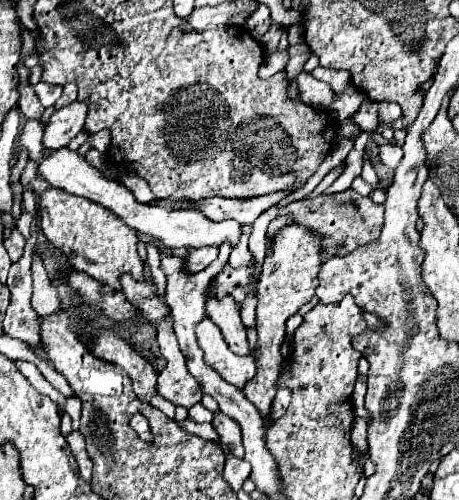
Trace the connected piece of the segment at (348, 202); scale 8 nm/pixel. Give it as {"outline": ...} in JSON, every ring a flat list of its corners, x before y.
{"outline":[[347,189,335,195,319,195,315,199,295,201,283,207,279,213,289,213,291,221,323,235,323,255,345,255,361,245,379,239,379,233,383,229,383,211,383,205,375,205,369,197,361,197,353,189]]}

